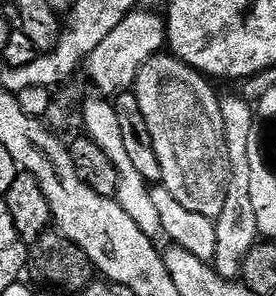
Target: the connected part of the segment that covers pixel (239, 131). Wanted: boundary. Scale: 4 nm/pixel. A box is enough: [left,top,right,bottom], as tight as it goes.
[211,95,259,279]

